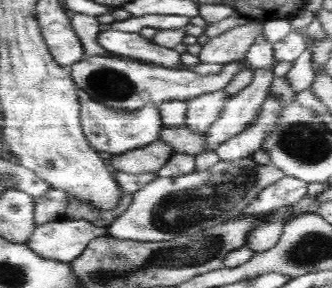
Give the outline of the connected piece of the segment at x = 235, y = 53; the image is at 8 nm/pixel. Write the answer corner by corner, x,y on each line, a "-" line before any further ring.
252,20
211,37
202,45
198,54
198,65
211,63
227,65
245,60
247,52
261,35
261,28
262,22

